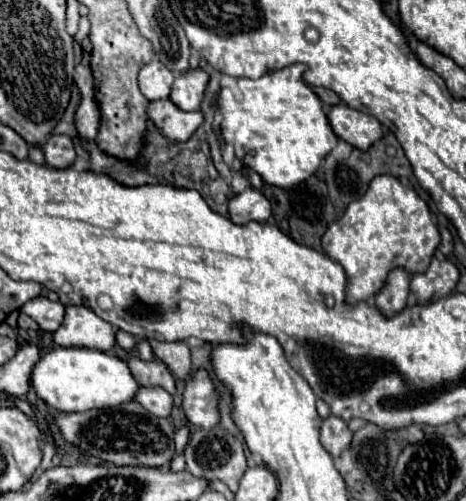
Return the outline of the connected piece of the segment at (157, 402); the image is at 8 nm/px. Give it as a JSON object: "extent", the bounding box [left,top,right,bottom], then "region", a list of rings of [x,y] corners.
{"extent":[135,388,173,418],"region":[[[141,388],[137,392],[135,402],[139,402],[153,416],[159,416],[159,418],[169,418],[171,416],[173,398],[161,388]]]}

